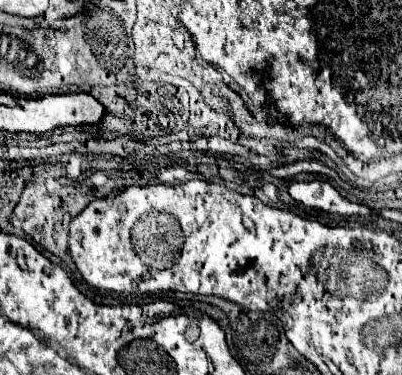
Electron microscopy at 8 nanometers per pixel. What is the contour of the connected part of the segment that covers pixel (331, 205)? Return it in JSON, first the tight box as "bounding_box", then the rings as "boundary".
{"bounding_box":[287,180,365,216],"boundary":[[[317,180],[315,182],[291,182],[287,186],[287,192],[291,194],[293,200],[303,202],[309,208],[319,208],[325,212],[345,214],[345,216],[351,216],[351,214],[365,216],[365,204],[349,202],[327,182],[317,182]]]}

